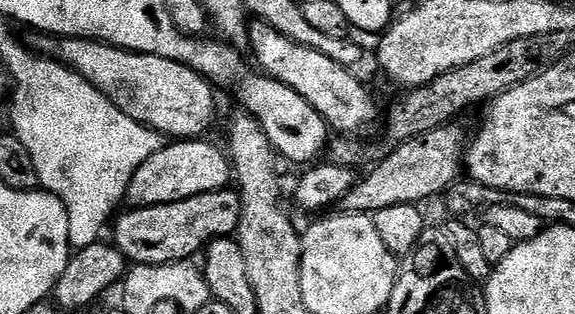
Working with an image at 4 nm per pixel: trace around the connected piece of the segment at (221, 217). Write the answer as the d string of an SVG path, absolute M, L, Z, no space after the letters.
M226 187L165 206L128 207L126 211L120 211L113 220L115 247L132 265L165 266L190 261L213 241L234 237L241 222L241 198L238 191Z

